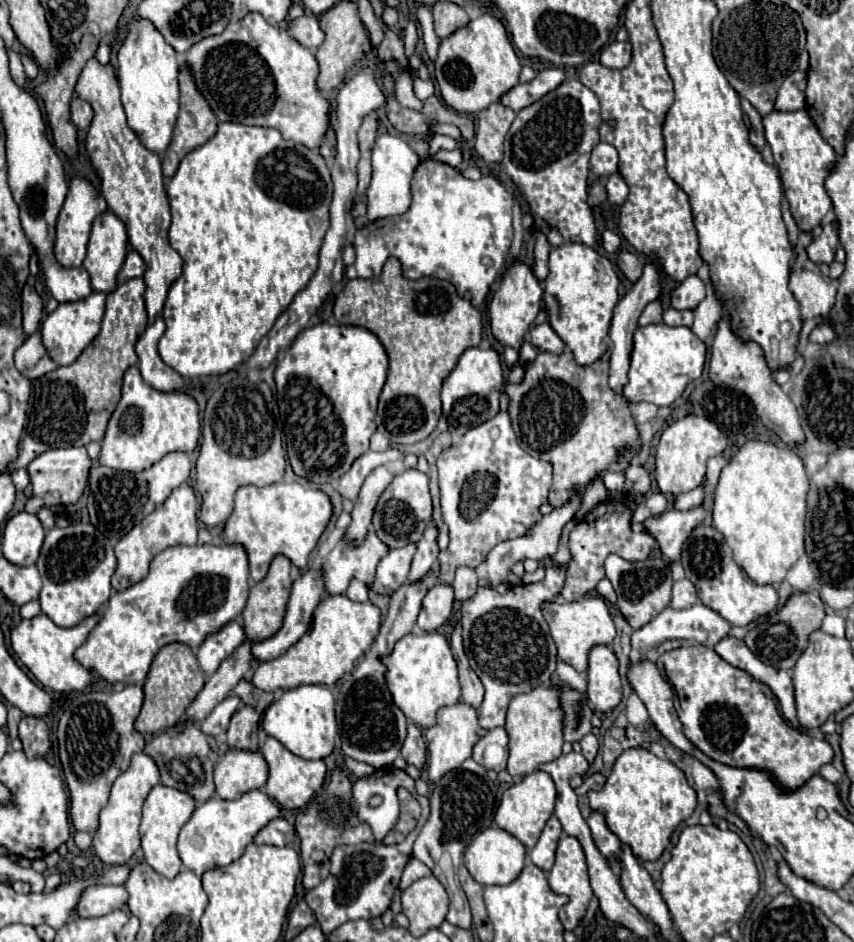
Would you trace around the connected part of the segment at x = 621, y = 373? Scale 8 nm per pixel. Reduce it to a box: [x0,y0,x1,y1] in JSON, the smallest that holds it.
[610,263,660,393]

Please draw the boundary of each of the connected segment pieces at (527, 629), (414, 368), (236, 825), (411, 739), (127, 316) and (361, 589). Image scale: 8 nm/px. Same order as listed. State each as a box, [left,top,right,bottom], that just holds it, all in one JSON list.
[[462,565,566,729],[334,257,482,443],[178,791,278,875],[402,723,426,769],[16,279,148,467],[346,579,368,601]]

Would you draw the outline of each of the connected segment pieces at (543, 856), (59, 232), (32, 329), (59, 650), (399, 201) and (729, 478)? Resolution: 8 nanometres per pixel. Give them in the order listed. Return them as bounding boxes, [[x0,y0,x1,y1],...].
[[530,815,562,871],[54,177,108,267],[22,285,42,335],[12,613,98,693],[366,133,420,221],[714,441,808,585]]

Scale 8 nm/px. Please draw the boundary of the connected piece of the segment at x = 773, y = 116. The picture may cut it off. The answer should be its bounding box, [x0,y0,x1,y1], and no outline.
[764,109,836,231]

